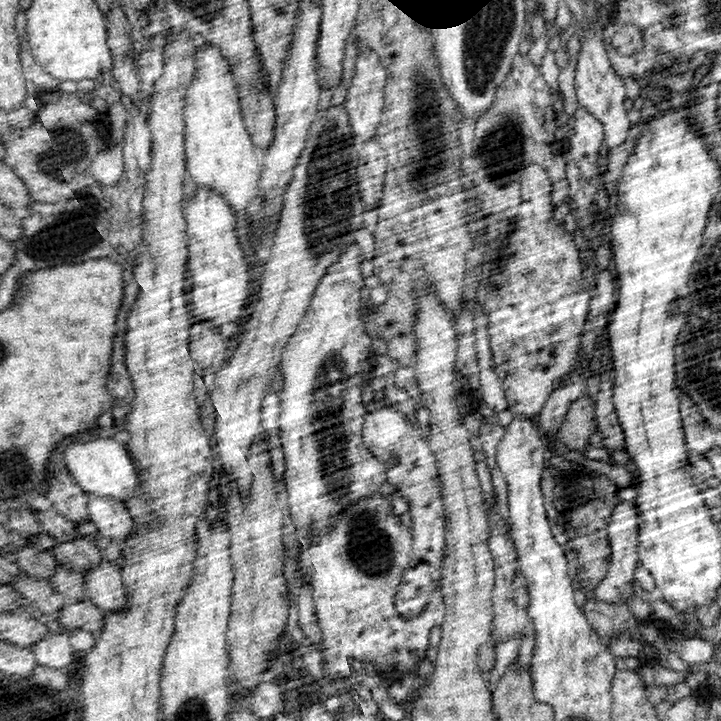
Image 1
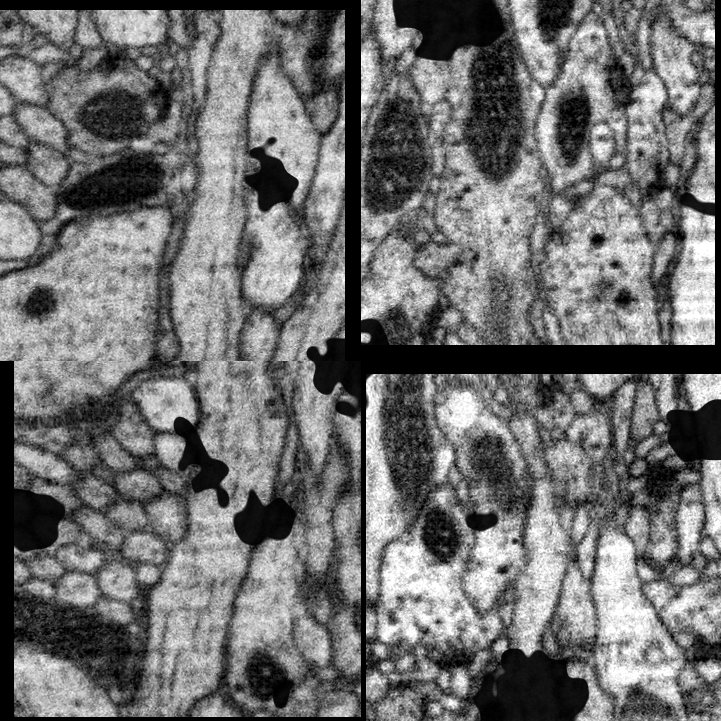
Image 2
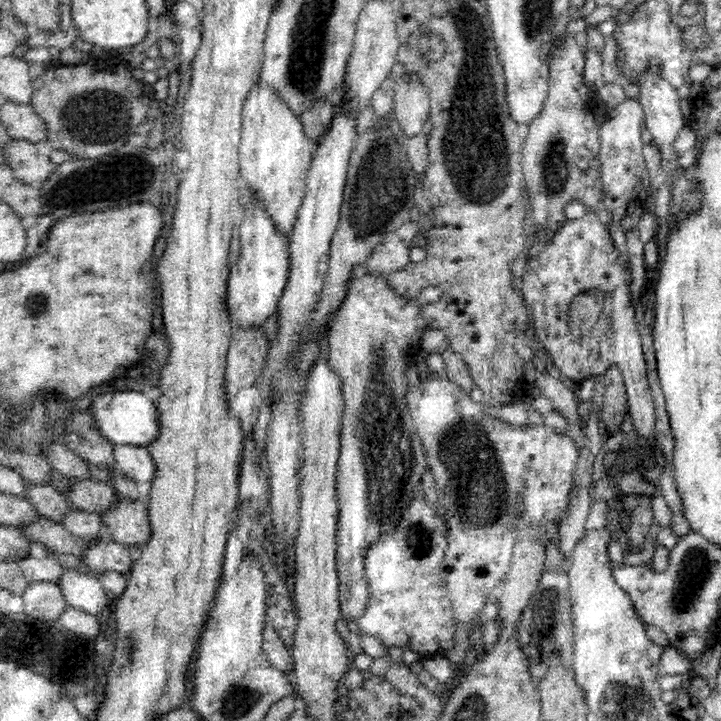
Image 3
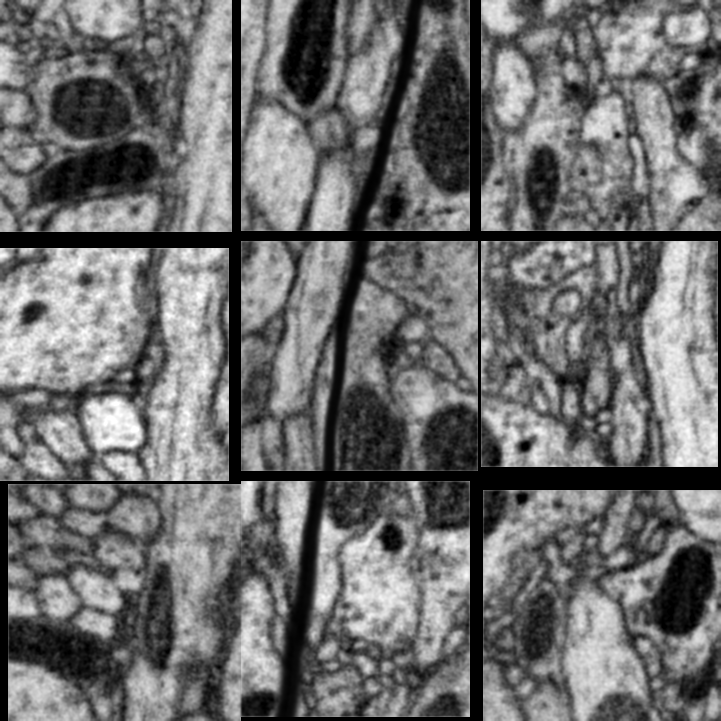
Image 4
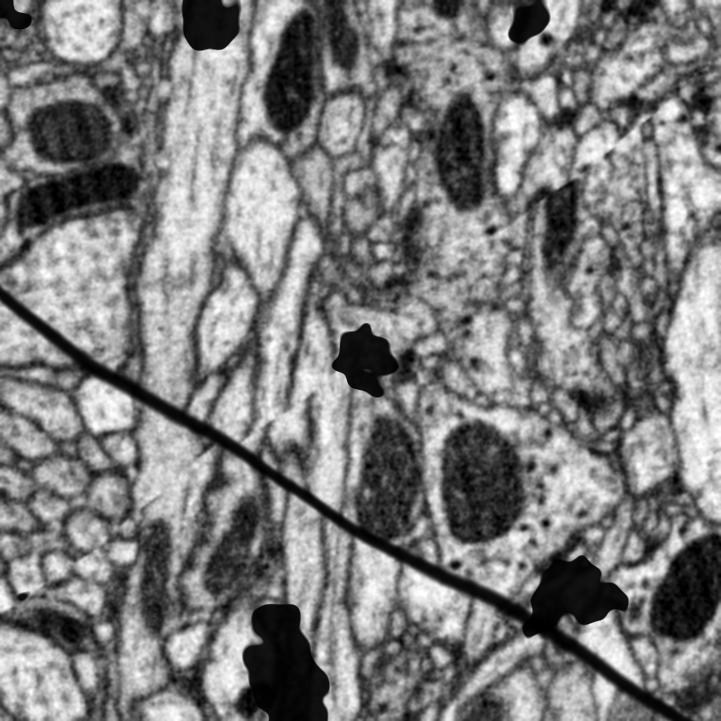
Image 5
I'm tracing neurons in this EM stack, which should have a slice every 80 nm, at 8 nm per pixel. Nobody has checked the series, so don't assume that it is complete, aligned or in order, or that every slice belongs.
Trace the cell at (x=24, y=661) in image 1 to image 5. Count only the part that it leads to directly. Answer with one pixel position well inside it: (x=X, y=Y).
(x=25, y=574)

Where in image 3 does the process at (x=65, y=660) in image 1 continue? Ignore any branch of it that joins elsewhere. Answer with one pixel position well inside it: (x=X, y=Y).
(x=83, y=591)

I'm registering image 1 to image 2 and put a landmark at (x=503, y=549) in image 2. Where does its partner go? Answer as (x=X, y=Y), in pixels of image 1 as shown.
(x=433, y=569)

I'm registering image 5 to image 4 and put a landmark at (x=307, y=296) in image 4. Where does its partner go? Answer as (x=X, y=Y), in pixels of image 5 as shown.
(x=276, y=321)

